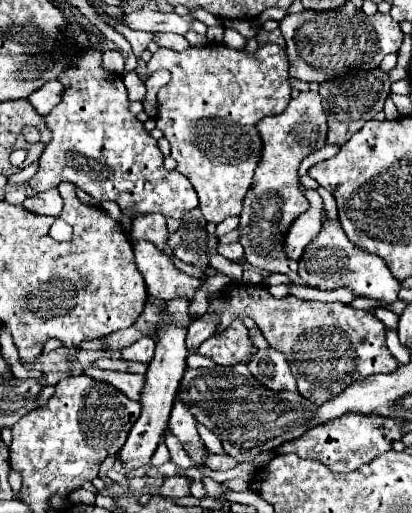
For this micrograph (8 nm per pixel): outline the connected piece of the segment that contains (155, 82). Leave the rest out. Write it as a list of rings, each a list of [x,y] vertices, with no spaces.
[[[157,70],[153,72],[147,80],[145,80],[145,86],[147,86],[147,96],[145,96],[145,102],[149,104],[155,104],[155,96],[157,96],[157,90],[161,86],[165,86],[169,82],[169,72],[167,70]]]

